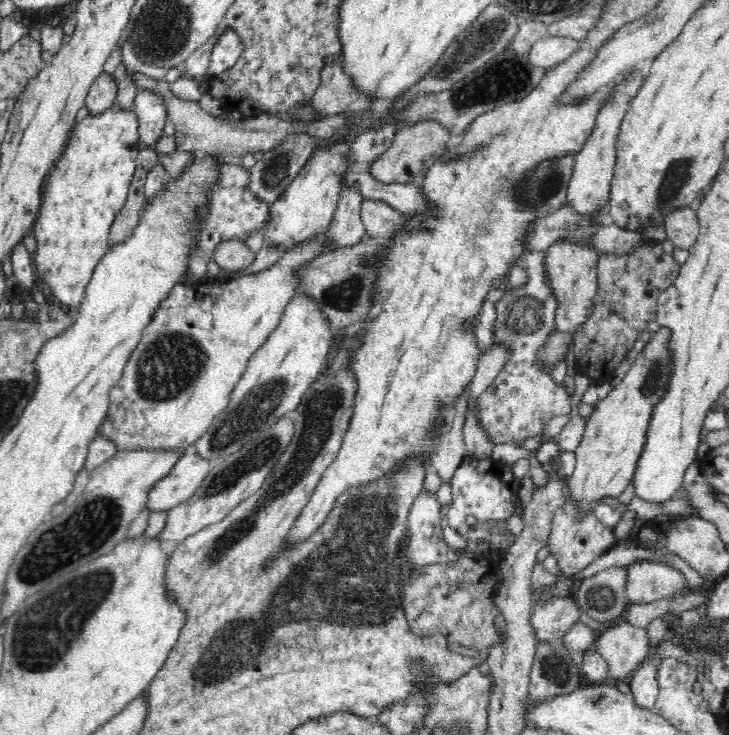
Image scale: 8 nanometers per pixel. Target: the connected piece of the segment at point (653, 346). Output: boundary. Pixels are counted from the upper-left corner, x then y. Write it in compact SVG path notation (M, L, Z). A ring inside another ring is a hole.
M660 328L648 335L641 353L630 370L608 395L598 401L586 422L578 448L575 448L576 464L572 476L568 478L568 491L564 499L576 509L582 521L605 497L620 496L630 480L633 480L638 458L646 444L647 425L650 424L651 409L663 395L669 377L669 354L665 342L669 332Z

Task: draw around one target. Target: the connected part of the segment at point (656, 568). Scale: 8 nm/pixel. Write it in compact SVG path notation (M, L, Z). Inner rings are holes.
M644 560L626 567L623 592L629 604L648 604L687 589L684 574L668 565Z

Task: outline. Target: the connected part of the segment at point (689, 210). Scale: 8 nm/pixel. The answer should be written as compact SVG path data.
M692 206L680 207L670 212L664 220L667 238L682 250L689 250L699 235L699 220Z

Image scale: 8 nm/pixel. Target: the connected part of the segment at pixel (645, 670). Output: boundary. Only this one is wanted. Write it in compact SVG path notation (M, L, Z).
M661 659L643 661L627 679L630 692L634 695L634 703L646 710L653 710L658 696L658 679L655 678L655 667L658 665L658 660Z

